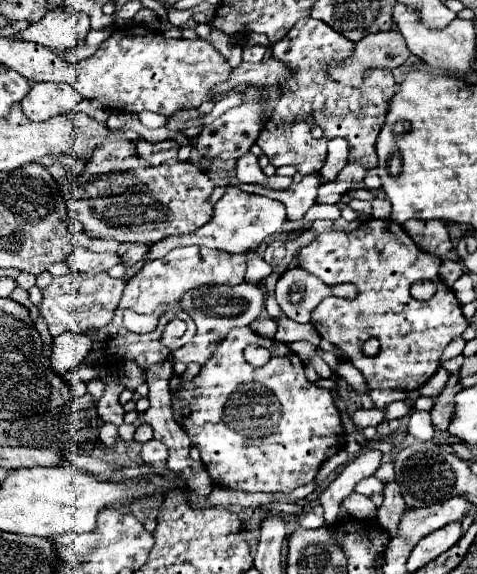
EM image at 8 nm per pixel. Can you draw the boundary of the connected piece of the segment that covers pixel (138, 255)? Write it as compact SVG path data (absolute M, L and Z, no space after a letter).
M124 243L118 247L118 257L120 257L120 263L140 263L144 261L146 257L146 251L148 251L148 245L134 245L134 243Z

